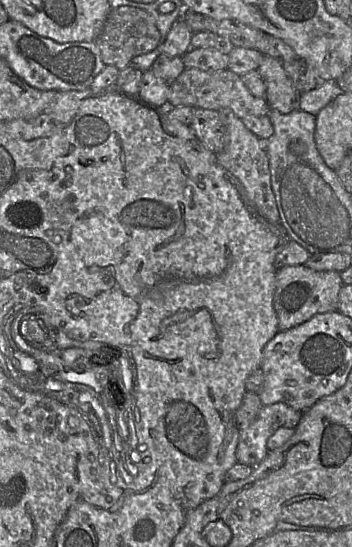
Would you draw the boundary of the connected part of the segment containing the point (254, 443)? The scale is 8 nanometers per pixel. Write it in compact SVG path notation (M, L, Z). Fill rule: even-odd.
M282 402L263 405L257 417L247 427L238 428L237 462L256 466L268 454L267 441L270 436L281 427L296 428L302 414L303 412Z

